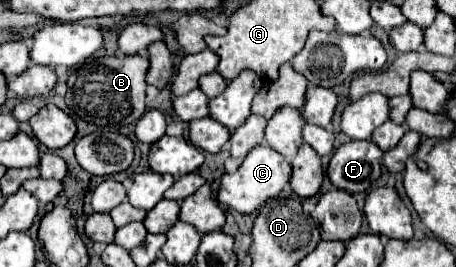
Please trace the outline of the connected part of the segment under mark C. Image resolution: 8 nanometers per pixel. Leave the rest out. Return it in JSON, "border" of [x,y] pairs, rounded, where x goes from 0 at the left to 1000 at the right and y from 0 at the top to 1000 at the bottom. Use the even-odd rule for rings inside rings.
{"border":[[[572,536],[542,573],[537,603],[529,610],[529,625],[515,648],[489,648],[485,655],[476,753],[493,775],[507,775],[507,783],[533,798],[533,805],[559,798],[581,768],[586,745],[607,738],[616,723],[616,708],[634,678],[634,663],[638,663],[634,603],[625,603],[625,588],[616,588],[603,558],[590,558],[590,543]]]}

